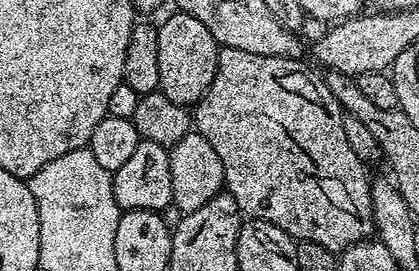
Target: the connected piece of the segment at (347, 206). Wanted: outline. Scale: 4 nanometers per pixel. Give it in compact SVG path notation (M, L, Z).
M219 48L216 75L208 91L199 99L198 104L193 106L192 125L201 137L208 139L208 143L212 143L216 155L220 155L220 163L224 167L225 192L230 193L232 199L236 199L238 210L242 214L255 221L272 223L272 227L280 227L280 231L294 238L295 242L320 243L320 247L338 255L342 250L361 241L371 240L375 236L373 203L370 194L372 181L370 177L366 178L367 166L357 157L356 151L352 151L352 145L348 143L348 138L344 135L342 106L334 98L332 91L328 91L325 80L321 76L317 77L304 62L305 60L296 57L248 55L248 51Z

